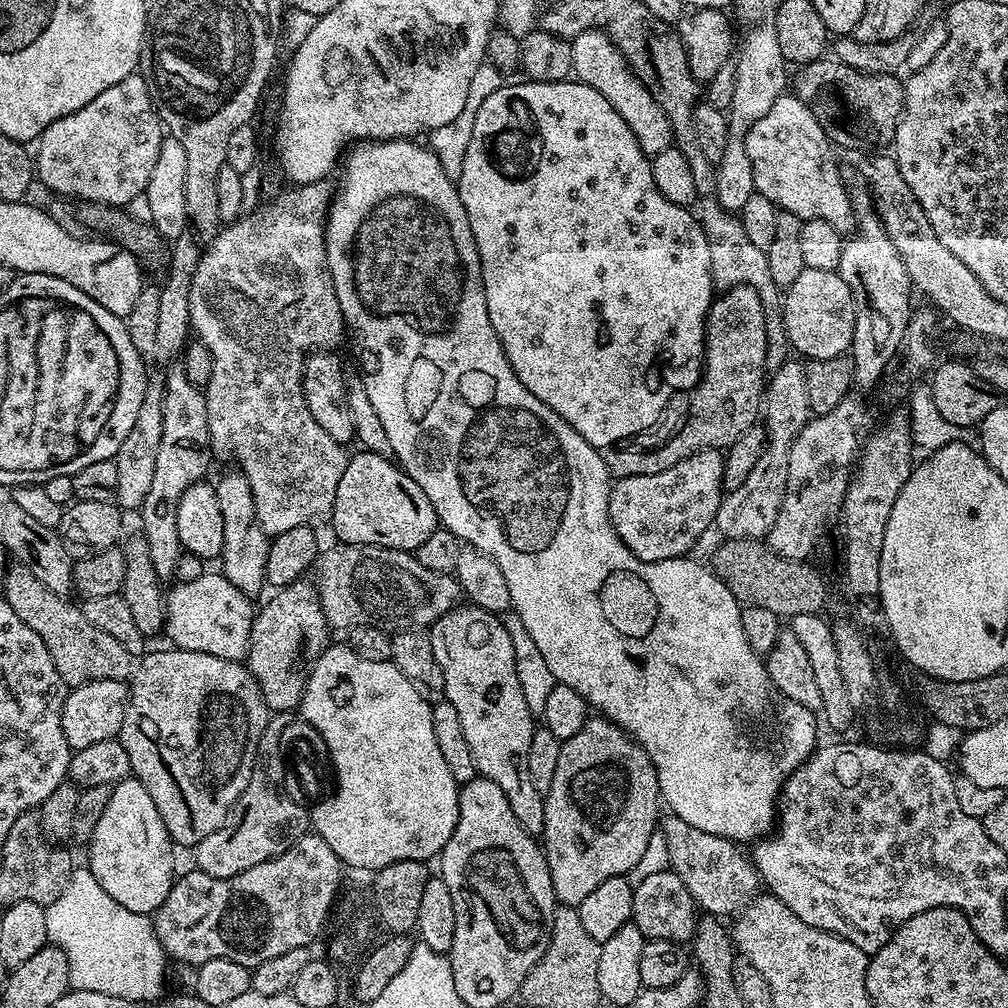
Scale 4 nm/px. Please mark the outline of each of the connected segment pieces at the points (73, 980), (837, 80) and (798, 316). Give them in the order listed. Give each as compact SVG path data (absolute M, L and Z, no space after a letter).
M73 867L66 890L45 907L44 913L49 941L61 948L68 959L68 982L73 989L94 990L129 1002L156 1000L163 994L169 961L158 942L153 917L118 906L98 886L88 867Z
M821 58L803 65L794 76L794 94L818 118L822 130L833 145L856 148L859 144L888 144L896 138L896 127L904 112L904 85L899 75L866 74L846 66L835 58Z
M805 268L782 296L782 319L788 343L808 360L838 358L851 349L856 321L856 299L839 271Z

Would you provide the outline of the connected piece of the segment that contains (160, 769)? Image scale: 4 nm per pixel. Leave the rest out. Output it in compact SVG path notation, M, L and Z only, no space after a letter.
M168 646L165 652L151 652L149 651L139 657L130 677L128 705L124 711L118 739L126 750L126 754L130 754L132 776L140 780L142 786L146 786L146 794L150 794L150 798L154 798L154 806L158 806L158 814L162 814L162 822L166 822L166 830L172 835L173 845L180 847L181 844L182 847L192 850L195 849L198 842L202 842L202 838L207 838L209 834L214 834L214 830L218 830L228 821L228 814L236 804L236 799L246 790L256 765L258 742L266 730L270 713L264 701L259 682L252 677L250 669L241 661L214 658L214 654L191 652L175 646Z

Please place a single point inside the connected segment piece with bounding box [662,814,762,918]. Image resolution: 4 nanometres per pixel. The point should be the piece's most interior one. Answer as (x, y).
(721, 880)

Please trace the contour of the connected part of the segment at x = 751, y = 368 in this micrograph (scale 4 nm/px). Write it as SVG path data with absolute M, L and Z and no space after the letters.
M750 286L721 291L713 299L704 322L704 362L700 380L687 397L688 417L670 425L668 432L660 426L603 449L609 477L621 480L638 474L662 474L662 470L678 466L678 462L696 452L705 452L707 448L727 450L746 430L757 427L769 371L767 320L759 294Z

